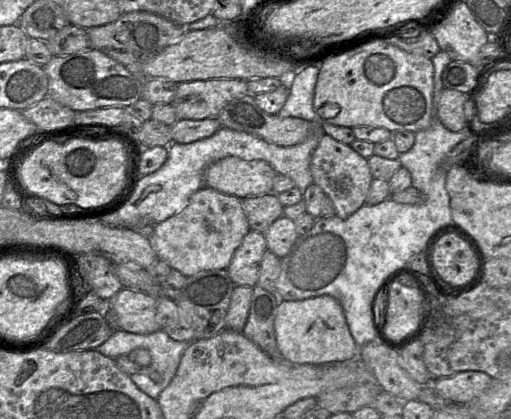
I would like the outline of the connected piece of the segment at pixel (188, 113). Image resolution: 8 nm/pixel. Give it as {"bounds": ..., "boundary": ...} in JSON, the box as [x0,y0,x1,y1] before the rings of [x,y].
{"bounds":[173,78,248,120],"boundary":[[[220,78],[180,82],[173,105],[178,119],[200,120],[217,117],[223,107],[236,97],[248,94],[247,81],[235,78]]]}

